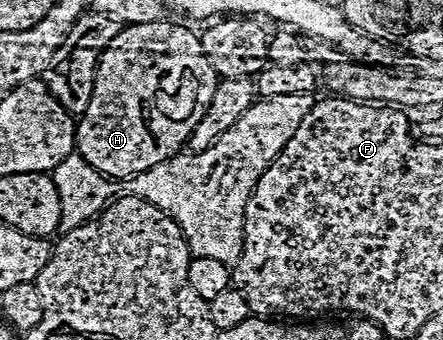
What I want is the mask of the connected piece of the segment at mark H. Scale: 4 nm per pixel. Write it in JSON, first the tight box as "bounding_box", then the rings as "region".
{"bounding_box":[77,19,217,179],"region":[[[170,19],[120,28],[99,57],[89,107],[77,121],[77,151],[85,163],[105,177],[130,179],[176,156],[190,142],[193,127],[197,127],[201,115],[205,115],[217,84],[217,75],[209,59],[205,59],[199,38],[198,32],[174,25]]]}

